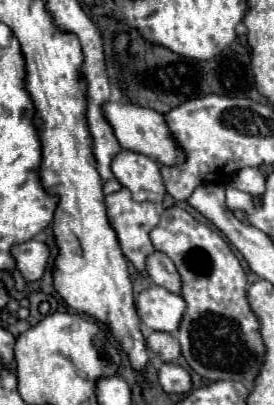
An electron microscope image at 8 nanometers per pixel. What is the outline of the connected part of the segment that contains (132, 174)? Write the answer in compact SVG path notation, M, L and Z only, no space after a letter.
M123 150L111 162L113 176L119 180L121 186L131 190L133 200L155 202L159 204L165 194L165 186L159 174L159 166L153 158L143 156L139 152Z

